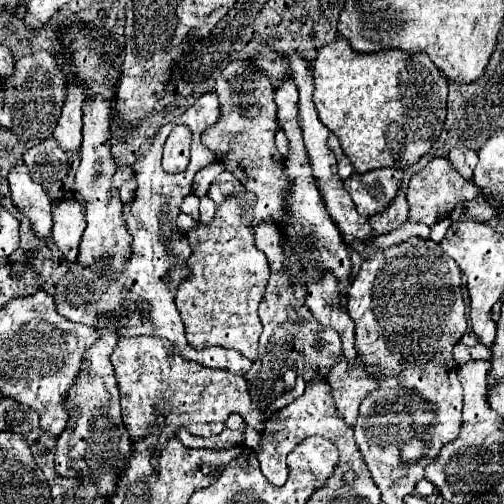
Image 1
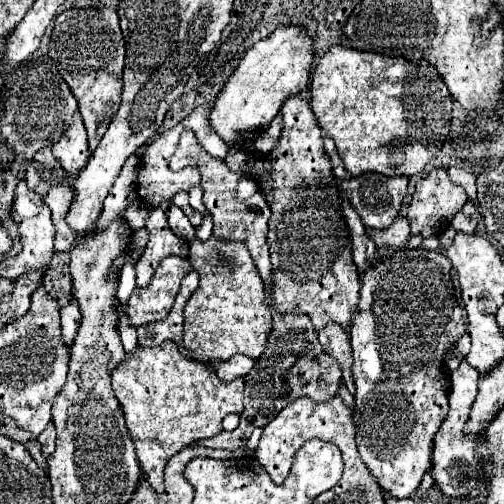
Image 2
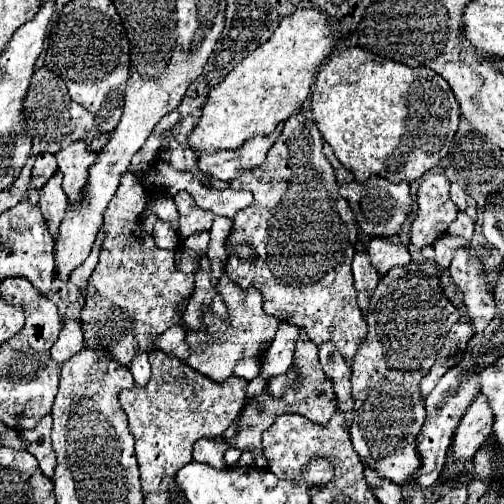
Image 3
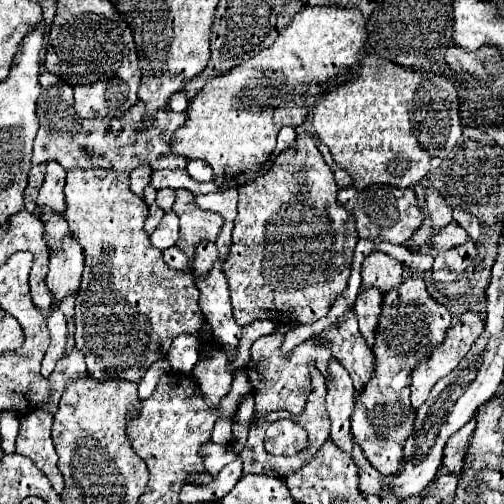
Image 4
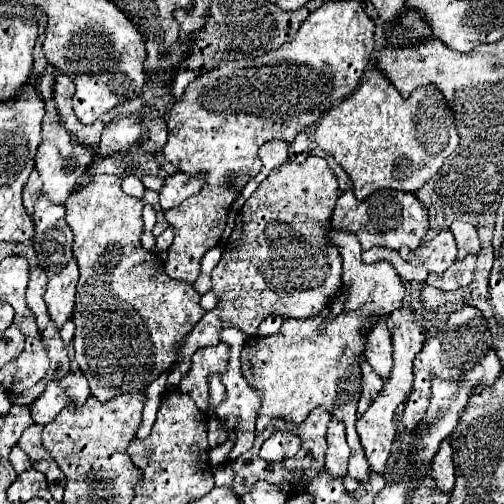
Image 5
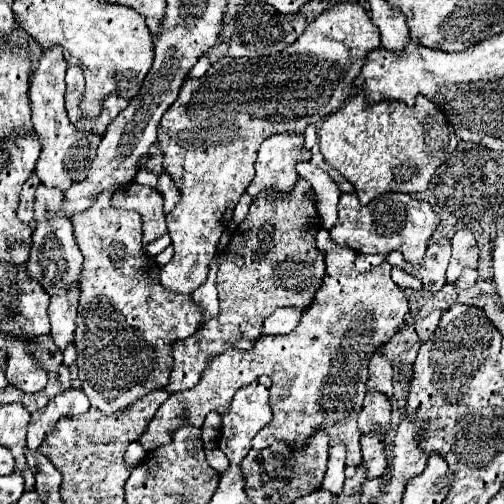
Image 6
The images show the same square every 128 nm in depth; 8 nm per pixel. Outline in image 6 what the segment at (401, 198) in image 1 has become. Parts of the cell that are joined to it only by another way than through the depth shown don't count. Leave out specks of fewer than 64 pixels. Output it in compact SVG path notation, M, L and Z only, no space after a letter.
M324 228L316 236L316 246L326 254L326 276L312 306L302 314L300 324L284 336L260 336L250 350L230 346L214 356L194 388L170 394L158 408L146 432L140 436L146 452L154 450L154 444L168 444L172 440L172 428L178 428L184 420L200 428L208 412L224 412L228 408L236 388L266 374L272 378L272 422L256 434L258 450L270 446L272 440L306 440L318 426L324 426L328 432L338 432L338 438L344 440L348 448L346 464L354 468L362 464L356 412L360 412L366 392L368 360L376 348L386 344L404 326L408 300L404 290L392 282L388 262L382 262L366 274L358 272L354 266L356 252L348 246L338 246Z

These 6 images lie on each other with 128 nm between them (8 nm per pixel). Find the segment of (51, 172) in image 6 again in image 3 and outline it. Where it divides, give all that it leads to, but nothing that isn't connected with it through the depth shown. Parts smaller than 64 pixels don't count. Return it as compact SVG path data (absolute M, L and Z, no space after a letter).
M56 172L52 176L52 180L48 180L48 184L42 188L38 206L40 206L40 210L42 210L42 214L44 214L46 222L48 222L52 238L56 238L58 236L58 226L60 226L60 222L64 218L66 208L68 208L68 196L62 190L60 172Z

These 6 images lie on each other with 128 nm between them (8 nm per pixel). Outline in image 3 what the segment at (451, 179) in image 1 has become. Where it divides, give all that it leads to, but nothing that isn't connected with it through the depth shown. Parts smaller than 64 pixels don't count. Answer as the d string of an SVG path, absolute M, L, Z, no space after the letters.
M444 172L430 174L416 194L418 210L410 226L410 242L418 248L434 244L456 220L458 208L450 198L450 180Z

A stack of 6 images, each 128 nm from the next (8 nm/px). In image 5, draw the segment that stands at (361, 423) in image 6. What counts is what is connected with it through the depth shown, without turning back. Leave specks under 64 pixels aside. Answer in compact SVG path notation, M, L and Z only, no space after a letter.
M360 356L358 366L360 366L360 378L362 378L362 392L360 392L360 402L358 402L358 416L362 416L366 412L366 408L372 404L372 400L376 398L376 392L380 392L380 386L384 384L384 380L368 366L368 362L366 362L364 356Z

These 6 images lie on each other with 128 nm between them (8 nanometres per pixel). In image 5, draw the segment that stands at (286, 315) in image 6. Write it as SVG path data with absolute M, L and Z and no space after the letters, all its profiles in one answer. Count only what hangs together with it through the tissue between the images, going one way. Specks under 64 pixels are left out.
M270 316L270 318L266 318L262 324L260 324L260 328L258 328L258 334L276 334L278 330L280 330L280 324L284 322L284 318L280 318L280 316Z

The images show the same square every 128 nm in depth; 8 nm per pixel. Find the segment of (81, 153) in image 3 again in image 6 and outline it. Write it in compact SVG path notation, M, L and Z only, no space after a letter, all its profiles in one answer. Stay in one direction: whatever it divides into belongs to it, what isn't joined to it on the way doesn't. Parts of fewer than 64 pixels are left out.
M114 190L102 192L94 200L92 208L72 216L74 236L80 252L84 254L80 304L74 332L74 346L78 350L78 376L90 406L102 410L104 414L126 408L126 404L132 404L140 396L164 388L172 370L172 344L192 336L204 318L204 308L200 308L200 304L196 304L190 294L180 294L160 284L160 266L154 258L146 256L142 244L142 216L132 210L114 208L112 196Z

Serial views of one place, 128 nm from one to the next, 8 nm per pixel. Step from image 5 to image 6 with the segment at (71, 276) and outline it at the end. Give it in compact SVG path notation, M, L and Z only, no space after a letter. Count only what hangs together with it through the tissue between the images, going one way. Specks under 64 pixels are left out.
M68 284L68 288L50 298L48 316L52 324L52 338L60 350L64 350L74 338L76 328L76 306L78 306L78 284Z

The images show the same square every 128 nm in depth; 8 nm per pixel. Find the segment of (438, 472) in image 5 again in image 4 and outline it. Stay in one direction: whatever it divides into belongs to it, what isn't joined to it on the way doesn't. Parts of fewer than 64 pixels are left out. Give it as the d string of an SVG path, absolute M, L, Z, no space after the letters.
M472 416L472 420L468 424L464 424L446 444L444 448L444 466L448 468L448 472L458 474L464 466L464 458L466 458L466 450L470 446L470 438L472 432L476 430L476 416Z

